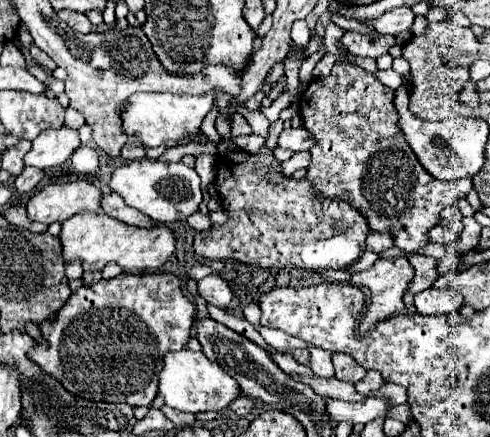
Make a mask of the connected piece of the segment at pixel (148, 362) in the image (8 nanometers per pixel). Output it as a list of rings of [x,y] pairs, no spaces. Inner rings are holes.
[[[122,272],[116,278],[78,288],[56,314],[54,322],[40,326],[50,348],[38,344],[28,356],[76,396],[102,402],[126,402],[130,406],[150,406],[158,392],[158,374],[164,364],[164,354],[186,346],[194,324],[194,312],[194,304],[184,296],[178,276],[170,272]]]

